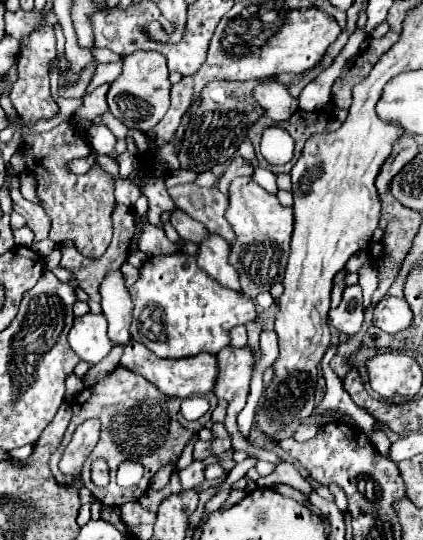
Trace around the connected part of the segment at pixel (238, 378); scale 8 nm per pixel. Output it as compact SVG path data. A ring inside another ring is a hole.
M225 346L219 354L217 354L217 360L219 360L219 376L217 376L217 382L215 382L215 388L213 388L213 394L217 398L223 398L227 400L229 408L227 408L227 416L225 416L225 430L229 432L231 436L231 444L233 444L233 450L245 450L249 454L255 454L259 460L267 460L275 466L279 466L281 458L275 454L275 452L267 452L263 448L255 448L253 444L247 444L243 442L243 436L239 434L237 430L237 414L243 410L245 406L245 400L249 396L249 382L251 382L251 366L253 366L253 350L251 346L245 346L245 348L233 348L233 346Z

